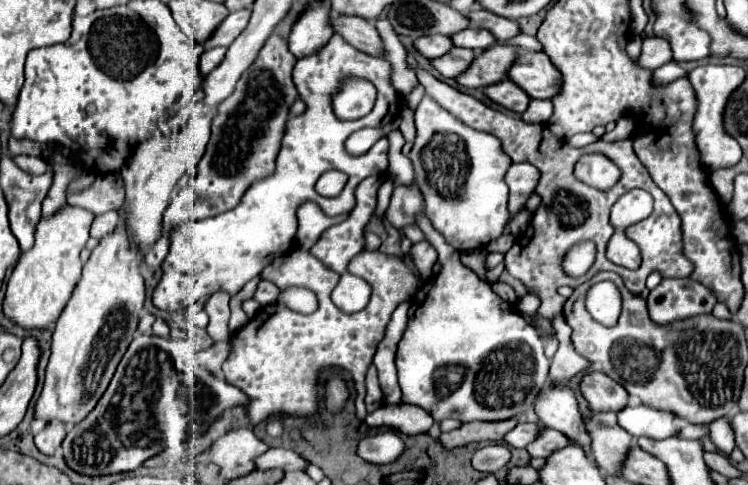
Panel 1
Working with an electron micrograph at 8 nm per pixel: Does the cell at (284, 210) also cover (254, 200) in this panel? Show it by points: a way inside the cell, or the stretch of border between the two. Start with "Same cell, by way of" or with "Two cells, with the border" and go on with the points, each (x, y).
Same cell, by way of (269, 201)

